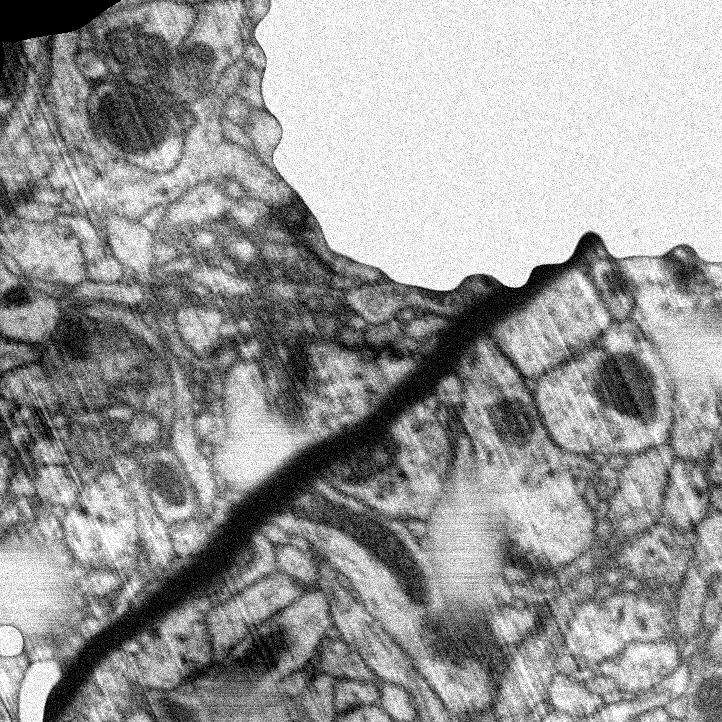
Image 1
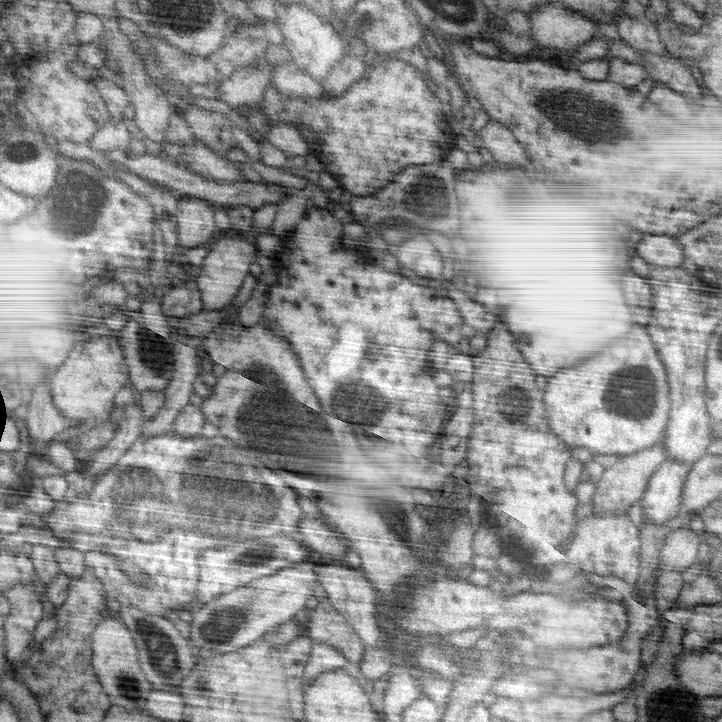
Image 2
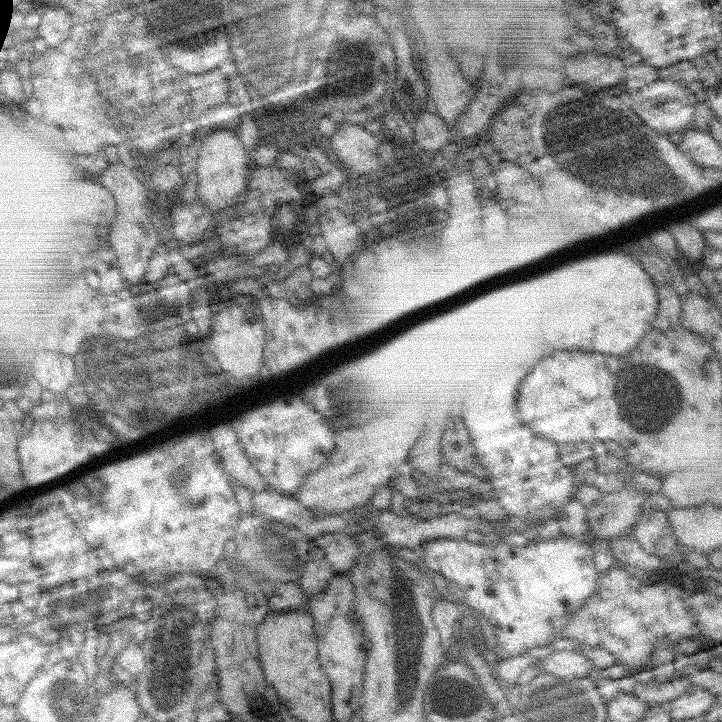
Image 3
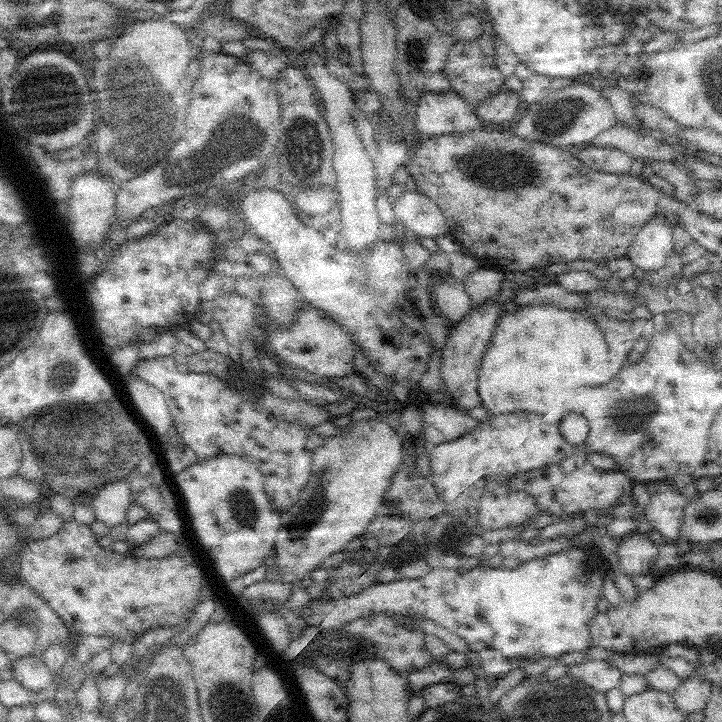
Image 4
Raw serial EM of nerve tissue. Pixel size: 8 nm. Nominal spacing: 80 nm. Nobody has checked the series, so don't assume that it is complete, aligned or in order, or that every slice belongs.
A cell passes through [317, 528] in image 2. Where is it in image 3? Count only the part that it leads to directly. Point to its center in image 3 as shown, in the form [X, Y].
[224, 438]

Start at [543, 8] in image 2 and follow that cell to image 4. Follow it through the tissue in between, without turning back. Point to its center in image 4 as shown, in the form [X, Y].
[502, 108]

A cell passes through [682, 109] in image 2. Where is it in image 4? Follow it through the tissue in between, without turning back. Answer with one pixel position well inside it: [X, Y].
[612, 161]

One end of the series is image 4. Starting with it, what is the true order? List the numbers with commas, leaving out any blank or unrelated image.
4, 3, 1, 2

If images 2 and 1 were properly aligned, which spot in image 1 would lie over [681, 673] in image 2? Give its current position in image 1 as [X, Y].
[718, 657]

